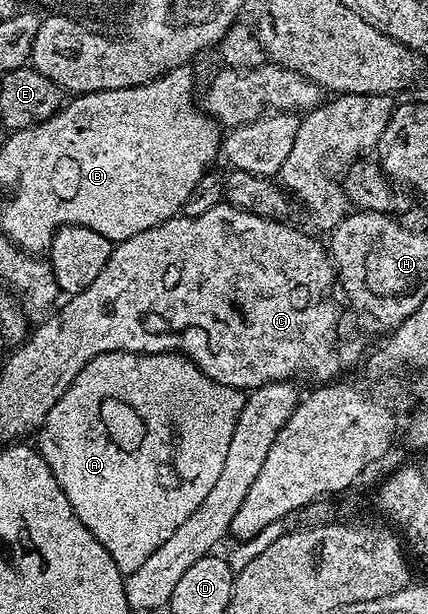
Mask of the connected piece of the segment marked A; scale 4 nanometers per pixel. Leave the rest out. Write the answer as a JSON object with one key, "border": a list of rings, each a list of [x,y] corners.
{"border":[[[181,353],[103,355],[89,361],[68,391],[60,395],[49,421],[36,434],[36,448],[68,495],[80,523],[112,555],[119,571],[128,575],[169,539],[212,491],[245,402],[243,390],[208,379]]]}

